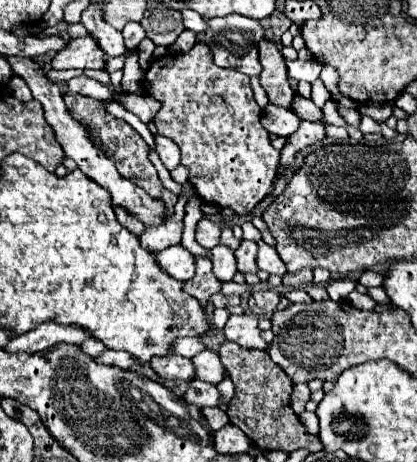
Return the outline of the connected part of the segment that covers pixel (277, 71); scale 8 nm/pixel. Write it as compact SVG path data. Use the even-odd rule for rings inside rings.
M267 39L259 41L259 63L263 67L263 71L259 75L261 87L267 91L269 103L291 109L293 89L287 83L285 59L273 41L267 41Z

